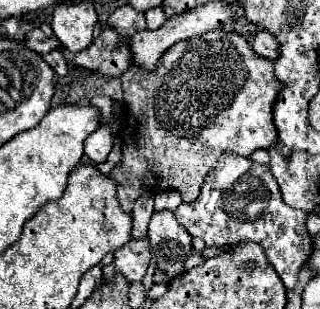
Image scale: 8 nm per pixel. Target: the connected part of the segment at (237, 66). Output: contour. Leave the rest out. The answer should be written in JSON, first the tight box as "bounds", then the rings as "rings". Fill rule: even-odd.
{"bounds":[109,30,281,212],"rings":[[[211,30],[191,40],[173,44],[157,64],[157,70],[141,70],[131,66],[121,76],[123,84],[123,124],[119,128],[121,160],[109,172],[117,182],[117,200],[125,212],[133,212],[135,200],[145,192],[175,190],[183,202],[199,198],[203,178],[215,168],[215,160],[223,152],[249,156],[259,148],[269,148],[277,142],[277,128],[273,124],[273,102],[281,90],[273,74],[273,62],[259,58],[249,42],[233,30]]]}

